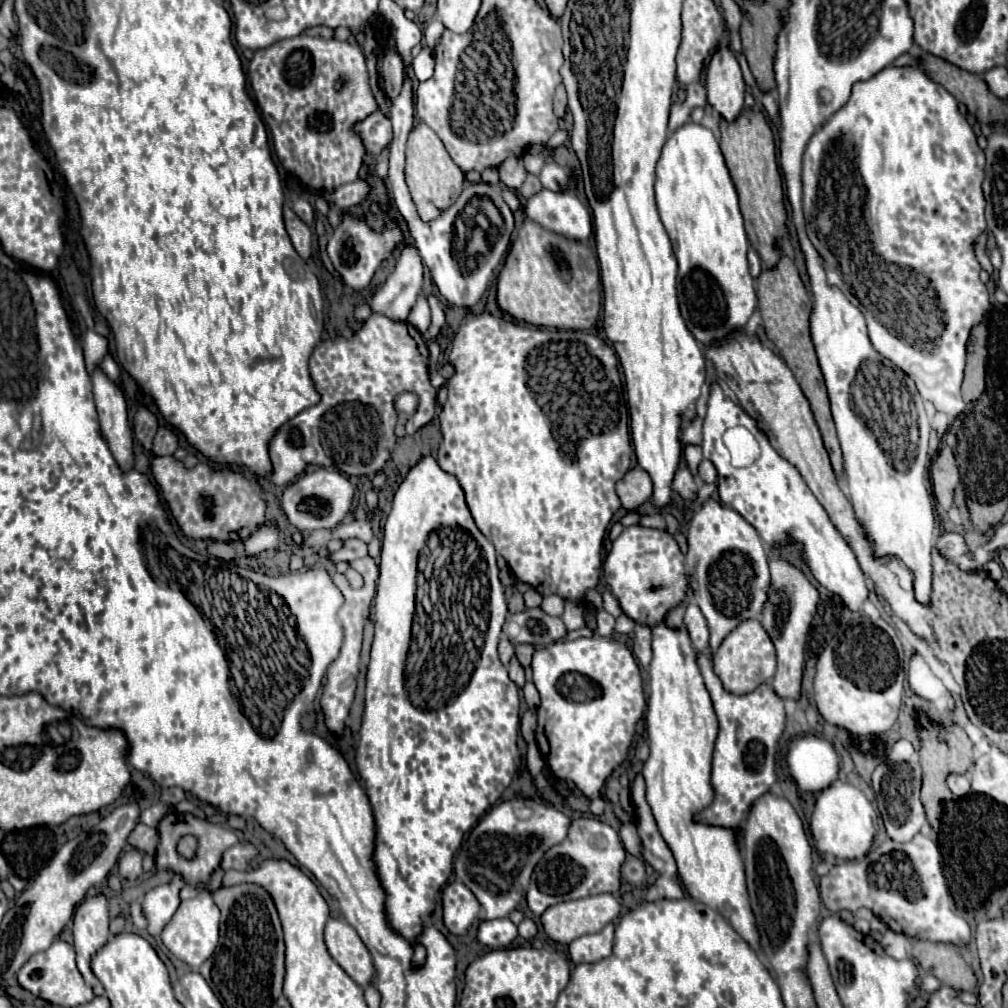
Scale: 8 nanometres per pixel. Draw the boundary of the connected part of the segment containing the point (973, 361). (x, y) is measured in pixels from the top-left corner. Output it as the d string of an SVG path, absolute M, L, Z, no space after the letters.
M975 338L969 342L967 348L967 366L965 366L965 378L963 378L963 400L965 402L975 402L981 398L985 390L985 354L987 352L987 338Z

